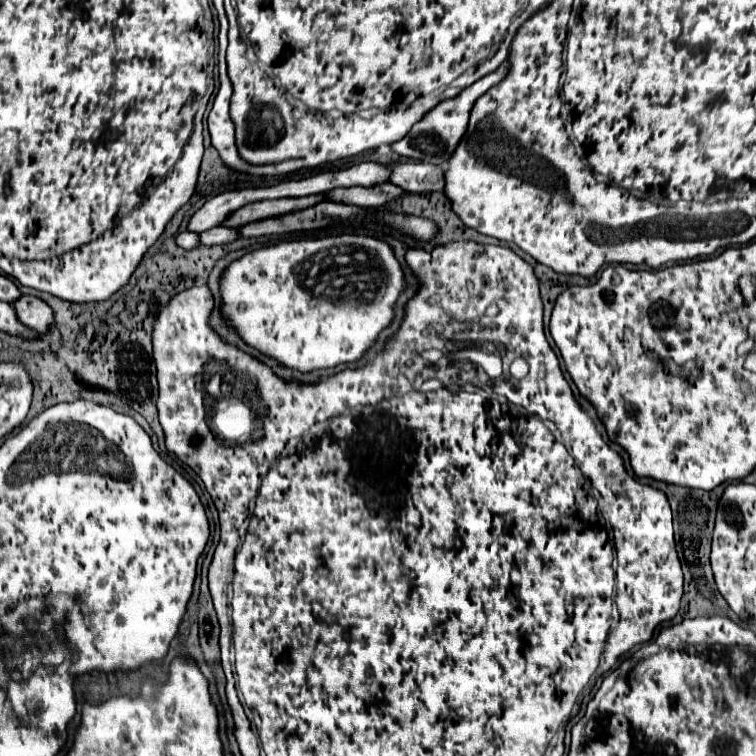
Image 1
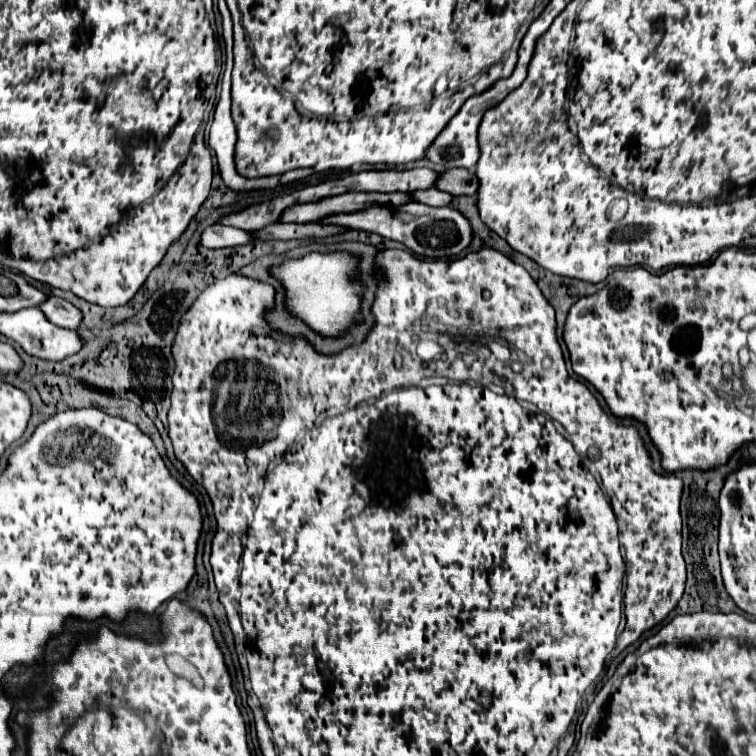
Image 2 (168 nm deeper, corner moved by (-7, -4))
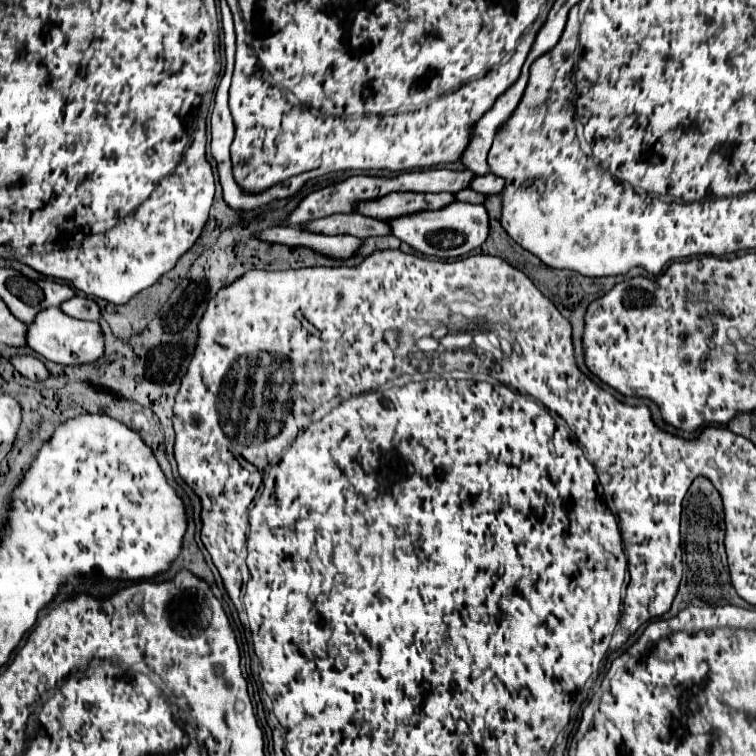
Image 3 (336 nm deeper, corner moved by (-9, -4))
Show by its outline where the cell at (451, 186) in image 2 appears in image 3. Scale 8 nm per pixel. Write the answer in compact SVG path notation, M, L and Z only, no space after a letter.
M492 173L488 175L478 175L470 181L470 189L472 191L478 191L482 195L492 195L492 193L500 193L502 191L502 185L504 181L500 177L494 177Z

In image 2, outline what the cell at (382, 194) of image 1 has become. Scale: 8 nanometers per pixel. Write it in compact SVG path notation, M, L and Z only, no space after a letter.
M424 189L424 191L416 191L412 193L412 197L420 203L426 203L426 205L450 205L454 197L450 197L450 193L444 193L440 189Z

